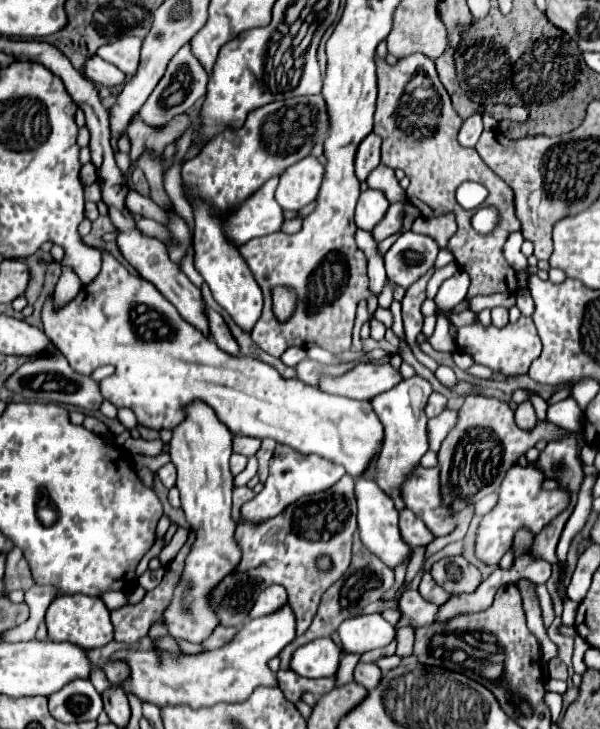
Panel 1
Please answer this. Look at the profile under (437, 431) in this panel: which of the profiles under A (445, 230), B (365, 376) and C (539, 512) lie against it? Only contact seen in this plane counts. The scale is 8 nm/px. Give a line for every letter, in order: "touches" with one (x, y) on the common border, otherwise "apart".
A: apart
B: apart
C: apart

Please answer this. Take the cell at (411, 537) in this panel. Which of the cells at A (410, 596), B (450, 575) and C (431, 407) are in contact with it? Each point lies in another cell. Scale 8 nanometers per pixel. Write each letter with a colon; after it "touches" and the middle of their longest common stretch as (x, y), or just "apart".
A: apart
B: apart
C: apart

